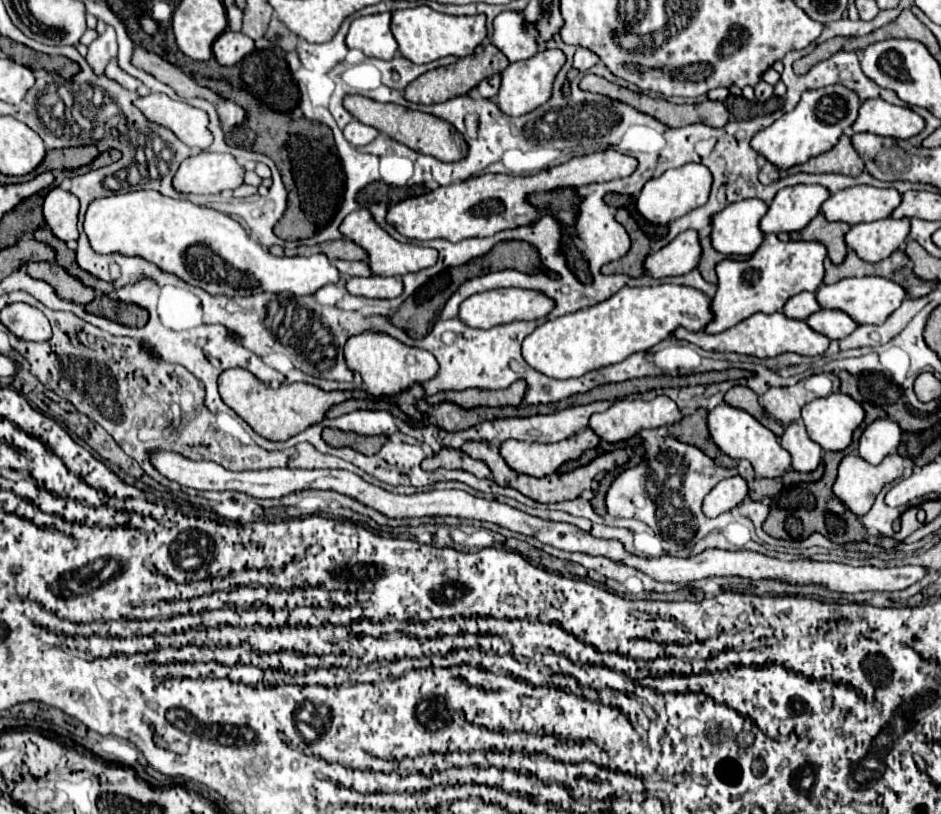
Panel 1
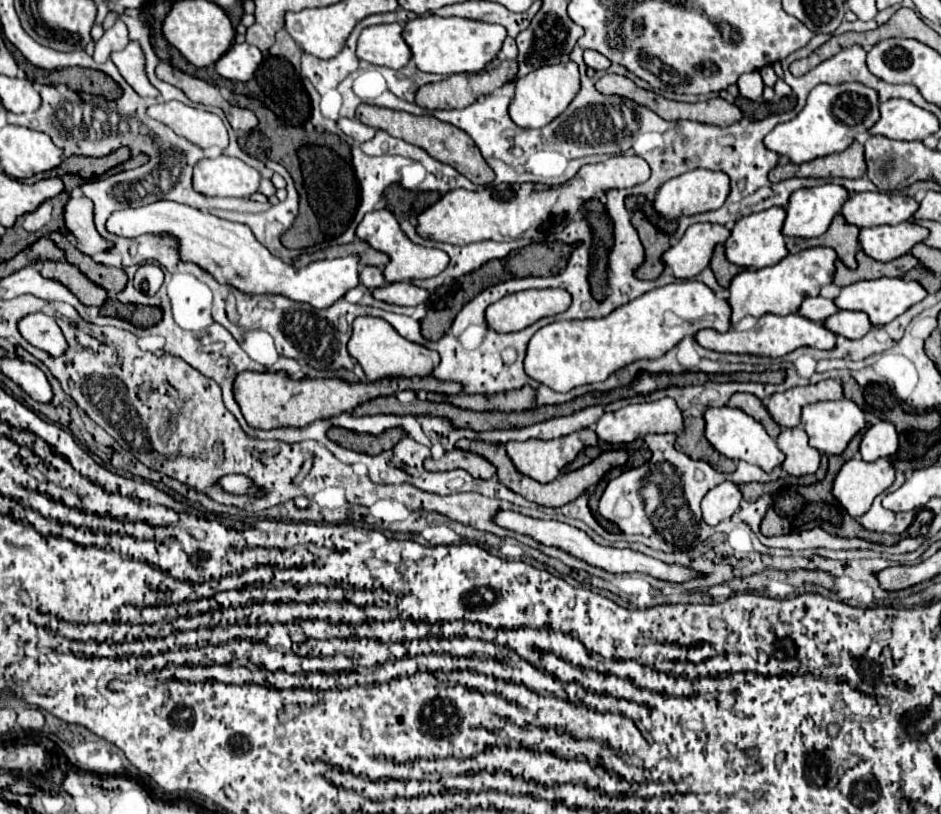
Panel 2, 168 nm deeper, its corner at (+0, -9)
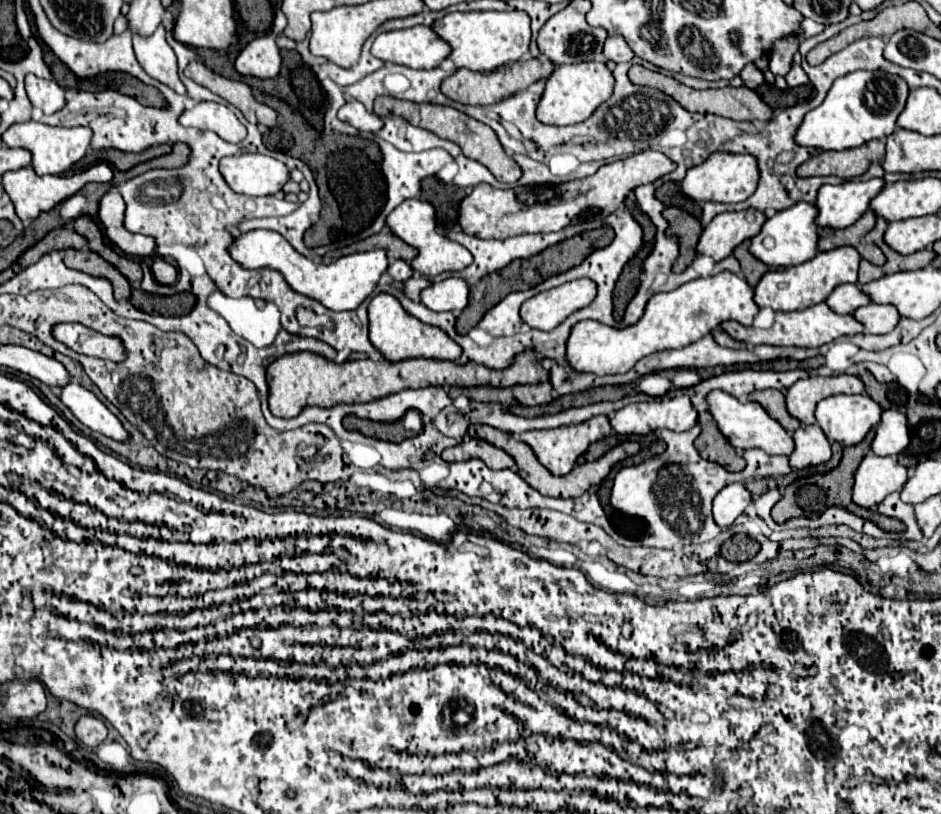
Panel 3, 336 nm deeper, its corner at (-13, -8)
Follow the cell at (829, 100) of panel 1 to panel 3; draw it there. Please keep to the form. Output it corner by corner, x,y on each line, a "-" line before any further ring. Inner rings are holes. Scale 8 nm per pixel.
887,72
845,74
833,82
823,104
819,104
815,110
805,114
801,126
795,132
795,142
799,146
807,146
807,148
815,148
815,150
849,150
849,148
861,146
865,142
871,142
871,140
881,140
883,136
889,136
897,128
895,120
901,114
901,110
905,108
905,100
907,100
907,84
899,76
893,76

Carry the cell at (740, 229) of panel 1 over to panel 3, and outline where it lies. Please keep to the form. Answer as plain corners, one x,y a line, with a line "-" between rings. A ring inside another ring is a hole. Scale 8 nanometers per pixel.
797,202
791,208
777,212
773,218
765,220
761,232
751,238
749,252
757,260
775,268
795,266
811,260
817,254
817,226
813,224
815,216
817,216
817,208
807,202

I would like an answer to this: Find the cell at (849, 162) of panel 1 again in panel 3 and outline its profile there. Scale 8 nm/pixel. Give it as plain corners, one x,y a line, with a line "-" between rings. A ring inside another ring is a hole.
871,140
863,146
849,148
849,150
829,150
817,152
811,160
803,162
797,168
797,176
841,176
841,178
855,178
869,170
873,162
879,162
885,154
883,140

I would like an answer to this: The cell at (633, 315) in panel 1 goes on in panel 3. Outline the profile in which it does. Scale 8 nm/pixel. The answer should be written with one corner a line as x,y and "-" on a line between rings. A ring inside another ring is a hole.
721,272
715,276
685,282
671,292
653,294
645,306
643,316
631,326
613,328
595,320
577,322
565,342
565,360
579,374
625,374
643,356
661,350
683,348
709,334
725,320
735,320
743,326
751,326
757,312
759,308
753,302
753,288
741,276

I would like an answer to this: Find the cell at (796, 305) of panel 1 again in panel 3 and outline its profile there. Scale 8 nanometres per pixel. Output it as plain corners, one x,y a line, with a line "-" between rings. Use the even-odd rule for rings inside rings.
841,284
825,300
825,304
831,306
831,310
837,314
853,314
859,306
865,306
869,302
871,300
861,292
857,284

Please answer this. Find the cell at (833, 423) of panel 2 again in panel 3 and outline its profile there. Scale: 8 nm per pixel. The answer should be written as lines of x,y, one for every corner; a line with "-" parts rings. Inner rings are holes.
837,394
817,404
815,416
827,440
839,442
843,446
855,446
873,426
879,424
881,406
867,394

